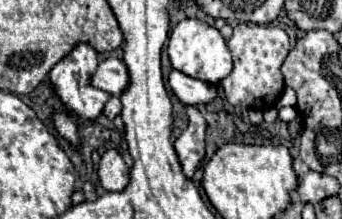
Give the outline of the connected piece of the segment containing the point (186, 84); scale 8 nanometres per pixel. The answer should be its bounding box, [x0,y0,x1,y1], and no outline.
[169,69,217,105]

